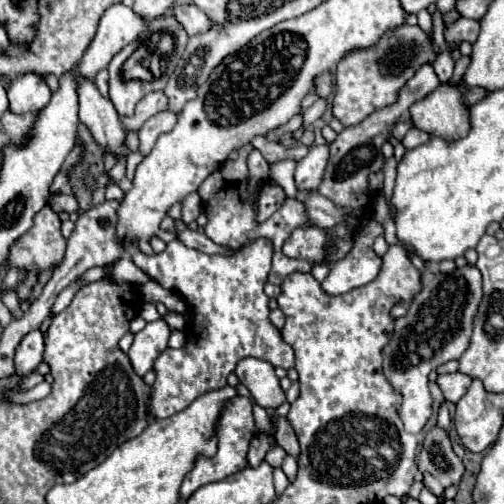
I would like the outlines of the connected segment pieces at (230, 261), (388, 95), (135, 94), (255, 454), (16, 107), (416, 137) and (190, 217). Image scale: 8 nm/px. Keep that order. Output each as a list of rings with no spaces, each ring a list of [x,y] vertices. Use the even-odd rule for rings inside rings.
[[[259,238],[251,246],[239,248],[233,256],[203,254],[187,248],[181,240],[167,244],[161,254],[139,254],[127,250],[135,266],[157,280],[163,288],[177,290],[191,314],[193,324],[185,330],[187,340],[181,348],[165,348],[153,364],[155,382],[149,396],[149,416],[153,420],[169,418],[173,412],[187,408],[197,396],[227,386],[227,376],[235,370],[237,362],[253,356],[285,370],[295,366],[291,346],[283,342],[281,332],[269,320],[269,298],[263,292],[271,270],[271,242]],[[193,332],[193,334],[191,334]]]
[[[409,24],[385,32],[371,48],[357,48],[347,52],[337,64],[335,96],[331,106],[333,118],[337,118],[343,126],[355,126],[359,122],[359,114],[365,118],[375,110],[391,106],[397,102],[399,90],[415,76],[415,72],[423,64],[433,64],[435,58],[437,52],[431,38],[419,26]]]
[[[139,40],[127,44],[109,64],[109,98],[113,102],[113,106],[117,108],[119,116],[127,116],[133,114],[135,104],[149,92],[157,92],[163,90],[168,80],[168,76],[164,73],[160,78],[145,82],[145,80],[127,80],[123,76],[123,62],[137,50]]]
[[[257,434],[251,442],[251,450],[249,450],[249,456],[247,456],[249,466],[257,466],[259,462],[263,462],[263,458],[265,458],[267,450],[271,448],[271,444],[273,444],[273,436]]]
[[[23,74],[11,82],[11,90],[7,90],[11,110],[15,114],[39,112],[51,100],[49,86],[37,74]]]
[[[411,128],[411,130],[405,134],[405,138],[403,138],[403,146],[405,146],[407,150],[411,150],[411,148],[417,148],[419,144],[427,142],[429,138],[431,138],[429,132],[423,132],[423,130],[419,130],[419,128]]]
[[[195,192],[183,200],[183,218],[181,220],[185,224],[189,224],[189,222],[195,222],[199,214],[201,214],[201,196]]]

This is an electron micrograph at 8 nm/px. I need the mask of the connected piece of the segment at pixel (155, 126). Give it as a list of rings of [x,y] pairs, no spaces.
[[[163,110],[163,112],[155,114],[155,118],[149,118],[139,130],[139,152],[143,156],[147,156],[151,152],[151,148],[155,146],[155,140],[161,134],[169,132],[175,126],[175,122],[177,122],[177,116],[171,114],[169,110]]]

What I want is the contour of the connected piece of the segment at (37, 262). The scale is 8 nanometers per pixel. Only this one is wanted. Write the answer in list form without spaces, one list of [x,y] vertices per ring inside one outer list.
[[[45,206],[35,216],[35,226],[11,246],[11,266],[35,266],[35,278],[19,290],[19,300],[27,300],[31,288],[37,282],[37,276],[51,268],[61,264],[61,258],[65,254],[67,240],[61,236],[61,220],[51,210],[51,206]]]

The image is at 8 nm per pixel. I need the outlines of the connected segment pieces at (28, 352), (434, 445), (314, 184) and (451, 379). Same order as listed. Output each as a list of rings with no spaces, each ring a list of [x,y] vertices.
[[[31,330],[23,336],[15,350],[15,374],[29,376],[43,362],[45,352],[45,336],[41,330]]]
[[[435,426],[425,436],[425,444],[419,456],[419,470],[423,474],[423,484],[435,496],[443,496],[445,488],[457,486],[465,472],[461,458],[451,448],[449,434]]]
[[[311,146],[309,154],[301,158],[295,166],[295,184],[297,190],[317,190],[319,178],[323,178],[323,170],[327,166],[329,146]]]
[[[461,372],[445,374],[445,376],[439,376],[439,378],[437,378],[437,384],[439,384],[445,400],[447,400],[447,402],[453,402],[453,404],[457,404],[457,402],[465,396],[465,392],[467,392],[467,388],[471,386],[471,382],[473,382],[473,380],[467,378],[465,374],[461,374]]]

